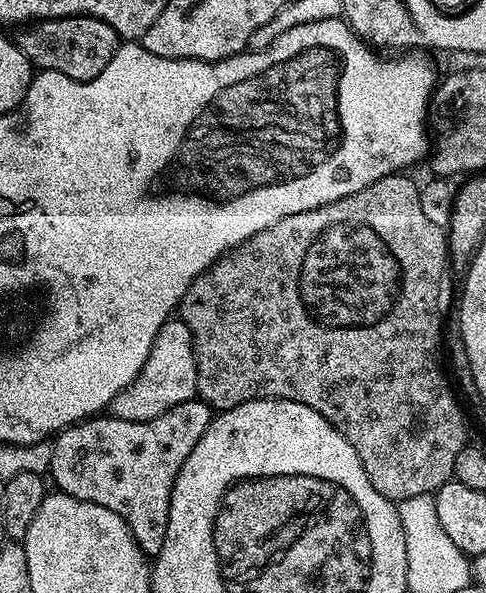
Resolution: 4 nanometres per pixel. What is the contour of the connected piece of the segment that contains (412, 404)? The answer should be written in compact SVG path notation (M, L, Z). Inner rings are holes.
M405 175L381 177L363 187L363 191L335 199L335 203L320 205L311 211L299 211L299 215L287 215L287 219L279 219L275 227L259 231L259 235L237 245L230 253L224 253L207 272L195 278L181 301L180 320L184 321L193 336L197 360L197 397L206 401L214 411L234 409L248 401L303 403L319 411L319 415L323 415L323 419L327 419L327 423L331 423L331 427L335 427L339 435L351 443L351 447L355 447L367 471L367 479L371 479L379 495L388 501L400 503L415 495L436 494L438 489L453 480L455 459L467 443L461 405L453 398L449 381L437 358L437 348L441 345L441 320L448 315L449 304L455 301L452 279L446 230L435 227L435 223L425 218L419 203L418 182L408 181Z

